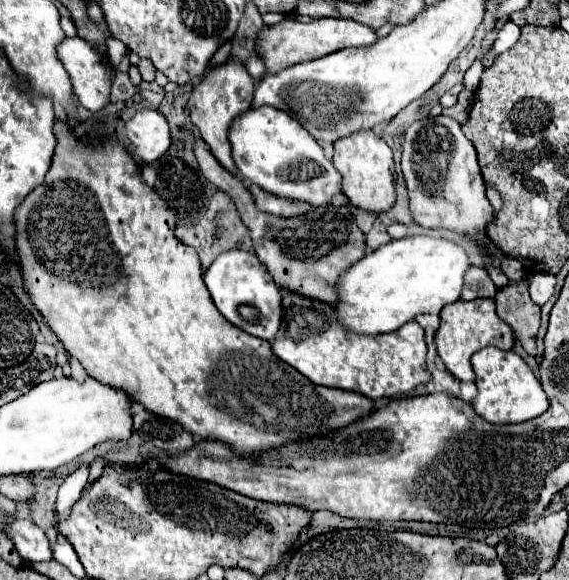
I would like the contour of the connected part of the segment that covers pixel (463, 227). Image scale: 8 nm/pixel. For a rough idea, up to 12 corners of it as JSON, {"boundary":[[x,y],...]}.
{"boundary":[[445,115],[413,123],[403,177],[419,227],[487,251],[493,207],[473,143]]}

